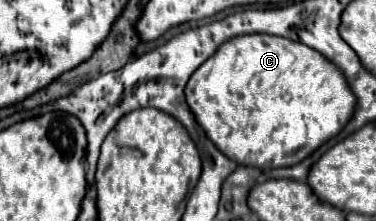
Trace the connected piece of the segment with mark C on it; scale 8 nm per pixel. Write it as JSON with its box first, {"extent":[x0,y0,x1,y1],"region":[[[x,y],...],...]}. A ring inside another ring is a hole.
{"extent":[186,35,354,167],"region":[[[240,35],[240,37],[234,37],[230,41],[226,41],[222,47],[218,47],[218,51],[190,77],[188,85],[186,85],[186,103],[190,103],[190,109],[194,113],[194,117],[198,119],[198,125],[204,129],[206,137],[216,143],[216,147],[228,157],[232,159],[234,163],[238,165],[250,165],[250,167],[292,167],[296,163],[300,163],[304,157],[308,157],[314,149],[318,149],[324,141],[328,141],[330,137],[338,135],[340,129],[348,123],[348,119],[352,117],[352,111],[354,111],[354,95],[346,83],[346,79],[342,77],[342,73],[328,61],[324,59],[318,51],[302,45],[302,43],[296,43],[296,41],[290,41],[286,37],[272,37],[272,35]]]}

